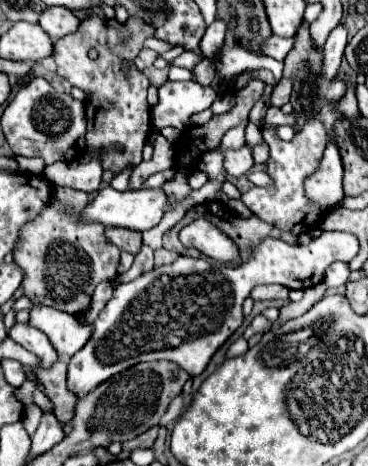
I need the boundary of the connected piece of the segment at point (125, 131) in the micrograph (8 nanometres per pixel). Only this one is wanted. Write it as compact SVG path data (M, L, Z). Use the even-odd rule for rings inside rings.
M97 16L93 18L87 18L81 22L79 30L75 34L69 34L69 36L63 36L61 40L55 42L55 62L57 62L57 74L65 80L69 80L71 86L75 88L81 88L87 98L85 98L85 118L87 118L87 134L85 134L85 140L87 140L87 148L85 148L85 154L83 154L83 160L89 160L91 154L99 154L101 156L101 166L103 170L111 170L113 174L119 174L123 168L127 166L137 166L141 162L141 152L143 152L143 146L149 138L149 132L153 130L151 128L151 108L147 104L147 92L150 87L150 82L143 74L135 68L135 56L139 54L139 50L143 48L143 40L153 36L151 34L151 28L145 24L145 28L141 28L141 22L139 18L129 17L129 22L125 26L121 26L117 20L101 20ZM89 48L95 48L99 52L99 58L97 60L91 60L87 56ZM117 144L123 144L123 152L117 152L113 146Z

